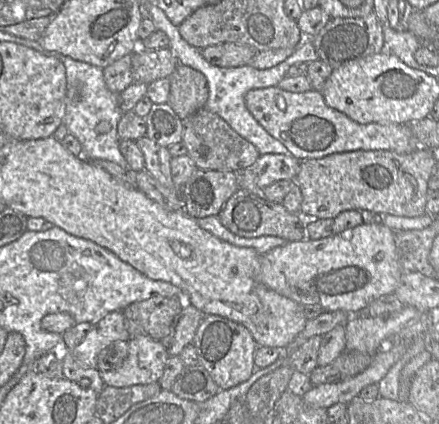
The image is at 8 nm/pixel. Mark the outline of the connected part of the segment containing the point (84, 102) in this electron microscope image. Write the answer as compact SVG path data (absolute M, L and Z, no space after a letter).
M17 37L17 43L48 56L55 56L65 67L67 80L65 115L63 124L61 123L53 134L54 138L60 142L66 135L73 135L80 142L85 159L104 159L115 162L122 168L128 168L119 149L120 139L117 134L117 125L124 111L120 106L119 93L110 91L105 84L103 68L73 60L57 52L46 51L38 41Z

